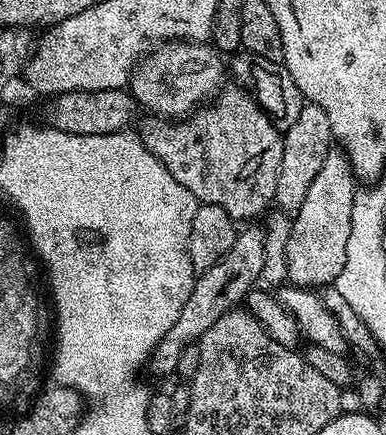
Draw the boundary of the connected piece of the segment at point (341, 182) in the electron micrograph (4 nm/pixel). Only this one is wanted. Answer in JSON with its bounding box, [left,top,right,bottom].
[287,150,355,290]

